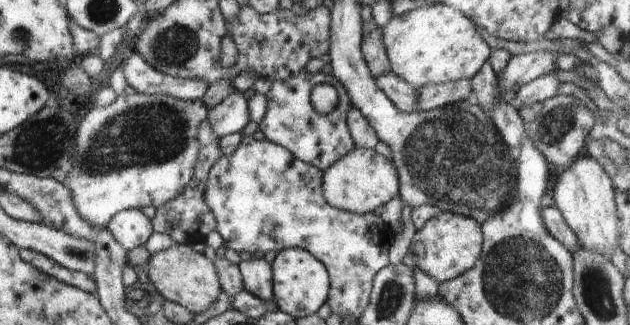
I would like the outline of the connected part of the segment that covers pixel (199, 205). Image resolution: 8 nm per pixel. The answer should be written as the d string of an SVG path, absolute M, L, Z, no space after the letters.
M204 120L199 125L196 136L199 143L199 153L197 161L194 162L193 174L187 186L170 201L163 206L156 208L156 215L151 220L154 232L160 232L170 235L174 242L179 244L188 244L204 242L206 235L215 230L216 220L212 210L206 205L203 193L207 184L209 169L215 164L215 161L222 156L219 148L219 139L212 131L211 125Z

